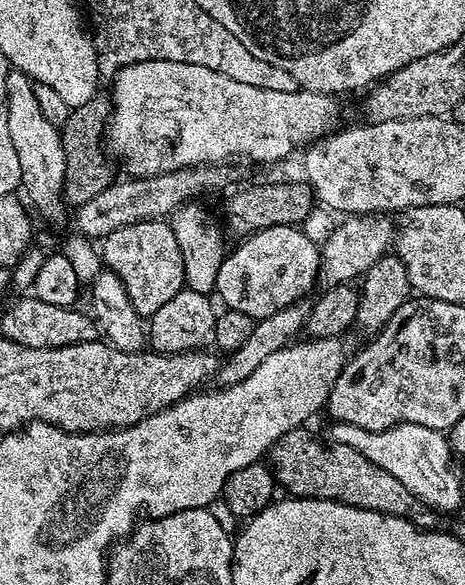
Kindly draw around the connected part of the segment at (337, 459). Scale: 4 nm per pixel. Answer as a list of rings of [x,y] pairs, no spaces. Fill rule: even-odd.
[[[305,427],[291,430],[280,437],[267,454],[267,464],[273,471],[273,480],[280,488],[282,485],[286,489],[284,492],[288,496],[338,501],[367,511],[407,517],[414,525],[426,531],[436,526],[433,524],[436,523],[438,514],[415,495],[411,495],[411,491],[407,491],[399,479],[375,467],[369,459],[359,455],[355,447],[347,447],[347,443],[332,439],[324,441],[321,437],[312,437],[307,430]]]

